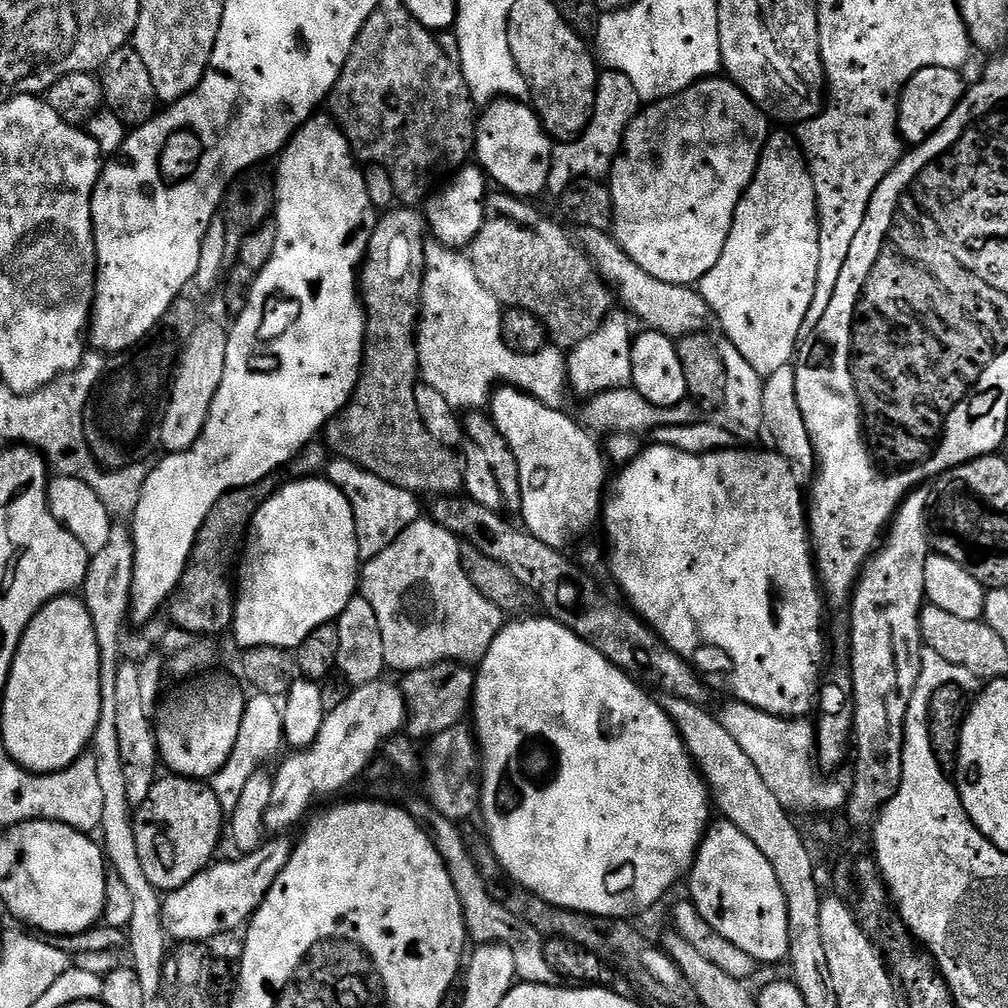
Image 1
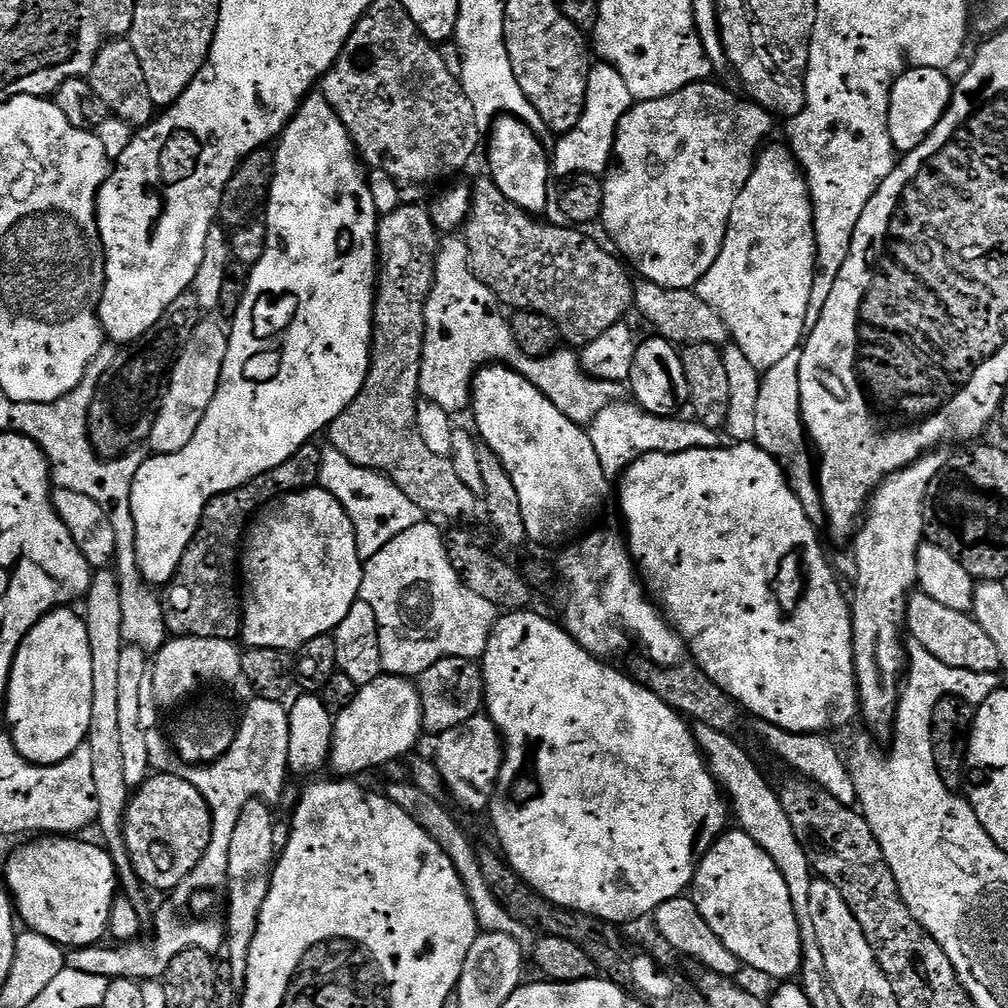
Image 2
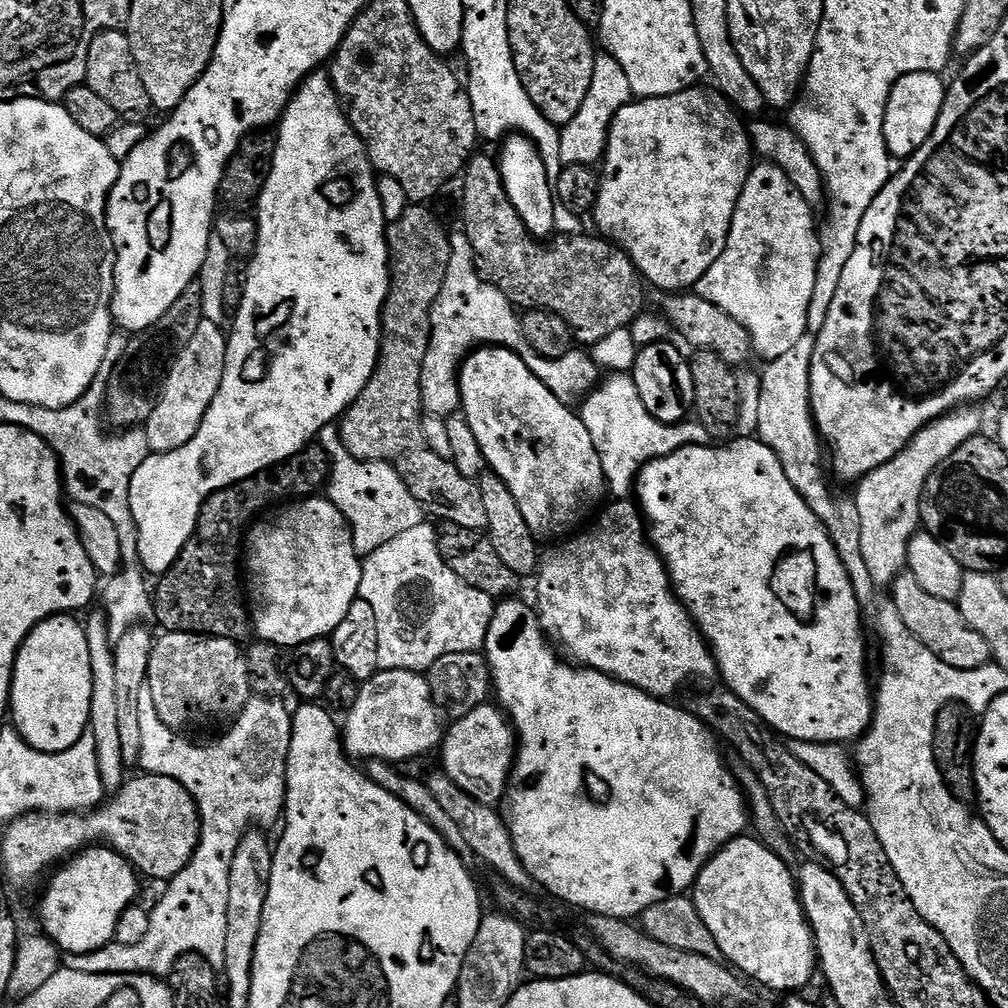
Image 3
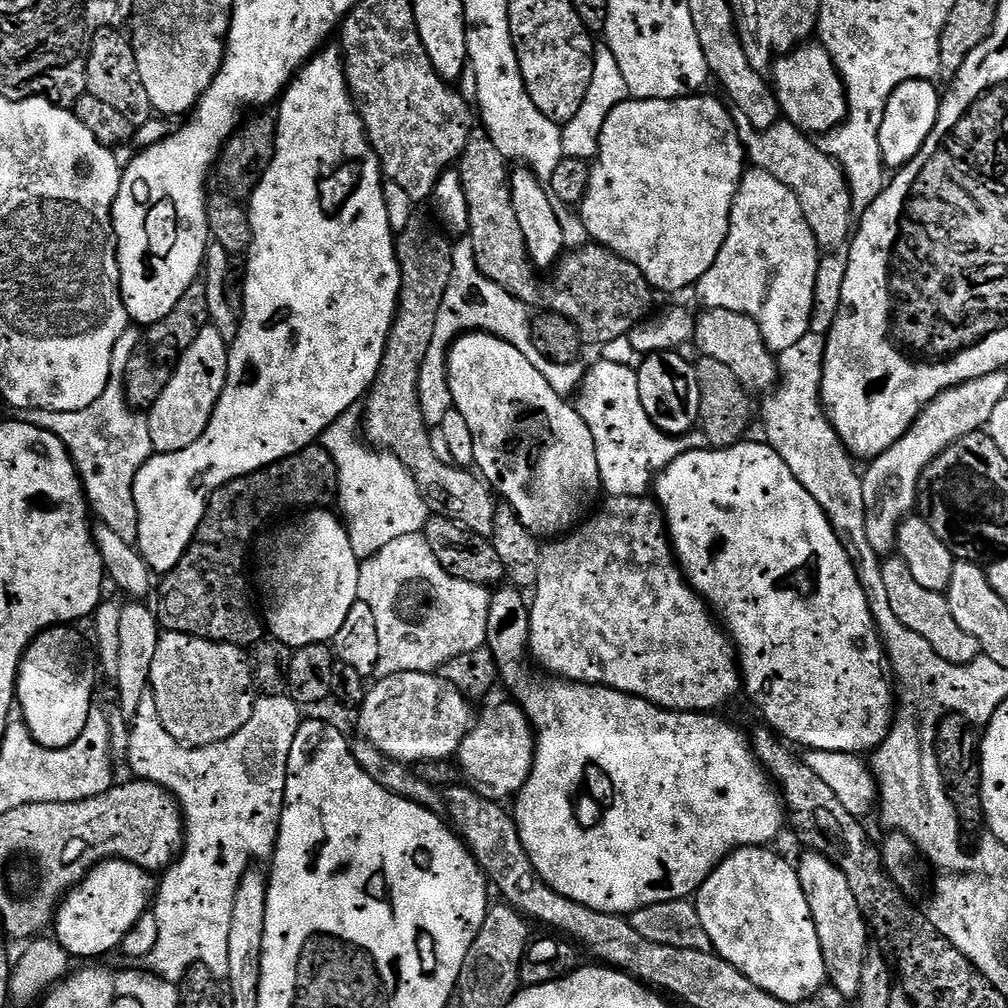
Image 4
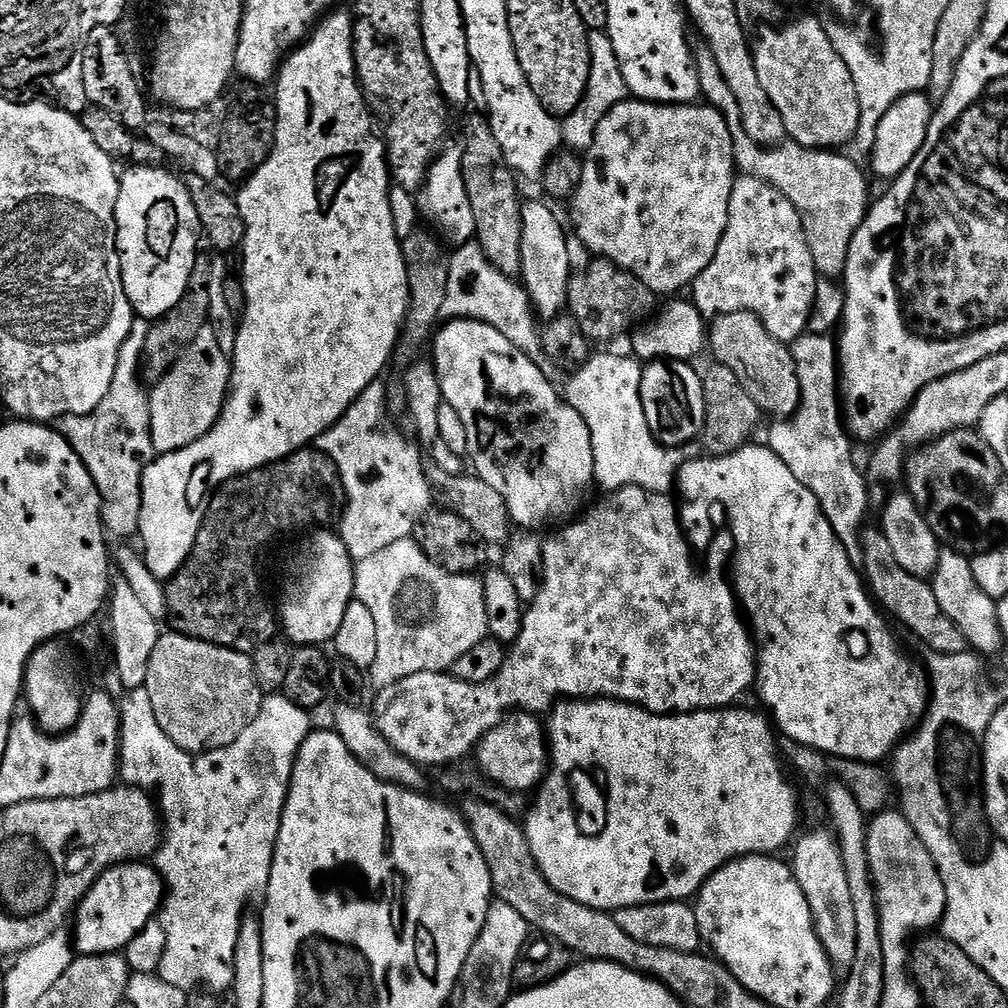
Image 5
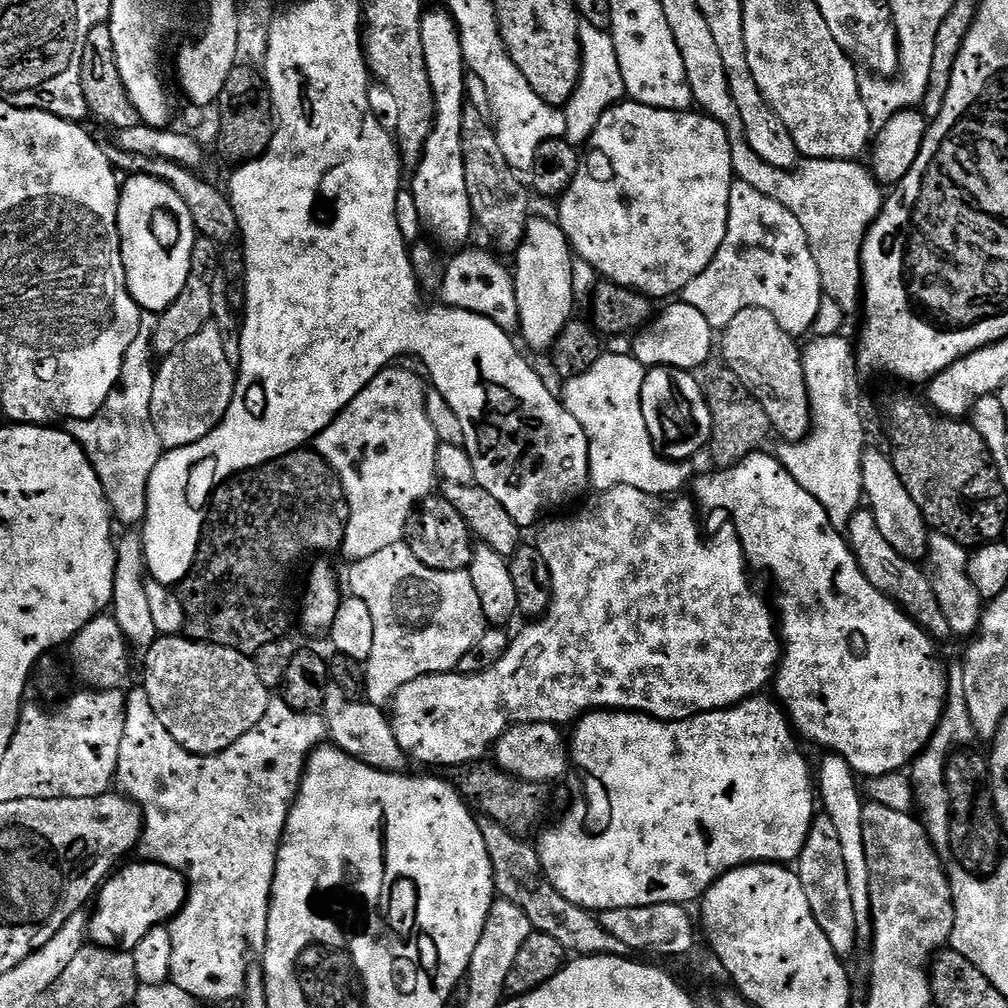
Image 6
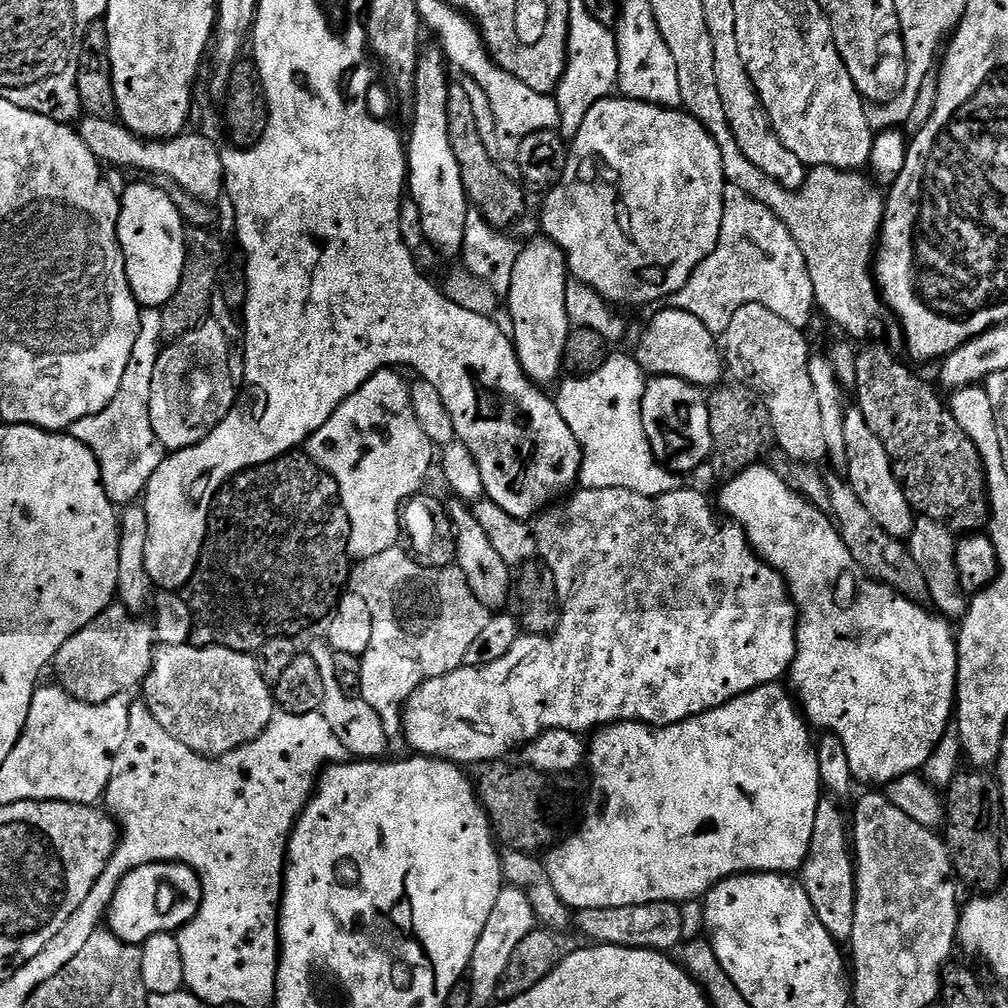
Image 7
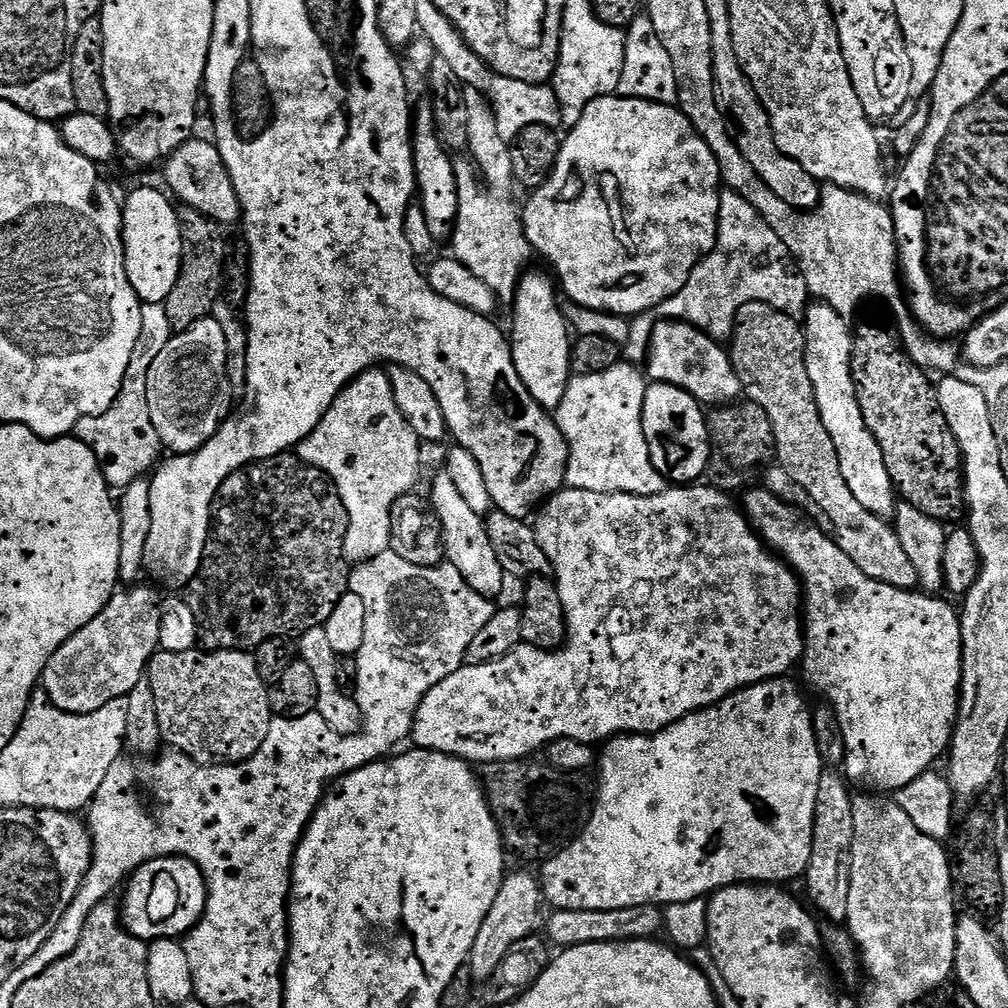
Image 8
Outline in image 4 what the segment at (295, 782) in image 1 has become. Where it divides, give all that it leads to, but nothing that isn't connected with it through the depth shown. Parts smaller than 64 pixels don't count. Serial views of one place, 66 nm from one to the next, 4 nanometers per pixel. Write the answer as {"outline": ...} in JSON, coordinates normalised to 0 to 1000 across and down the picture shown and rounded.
{"outline":[[[396,667],[376,672],[355,703],[357,726],[379,748],[402,756],[428,756],[451,751],[470,717],[469,699],[450,680],[427,667]]]}

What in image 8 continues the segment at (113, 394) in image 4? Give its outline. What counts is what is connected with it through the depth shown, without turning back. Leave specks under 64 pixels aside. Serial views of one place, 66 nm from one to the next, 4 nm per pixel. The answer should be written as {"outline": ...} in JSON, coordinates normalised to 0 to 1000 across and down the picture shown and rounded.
{"outline":[[[141,301],[141,331],[137,331],[137,339],[133,343],[133,351],[129,355],[117,395],[109,407],[96,413],[86,413],[75,420],[74,436],[93,446],[99,455],[103,472],[112,485],[122,486],[135,476],[144,475],[160,455],[161,441],[157,427],[153,427],[153,415],[149,415],[149,399],[145,395],[145,375],[149,371],[149,363],[153,363],[153,355],[165,347],[165,339],[169,339],[172,332],[173,326],[163,303]]]}

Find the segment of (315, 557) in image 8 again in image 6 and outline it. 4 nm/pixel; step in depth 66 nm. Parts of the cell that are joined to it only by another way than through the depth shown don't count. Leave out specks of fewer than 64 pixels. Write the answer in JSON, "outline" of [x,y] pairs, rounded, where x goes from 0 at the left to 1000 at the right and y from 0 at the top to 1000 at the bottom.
{"outline":[[[295,446],[284,450],[275,456],[267,456],[265,460],[249,464],[231,472],[229,476],[219,479],[211,488],[209,496],[206,497],[204,511],[202,513],[202,528],[198,531],[196,550],[192,554],[192,562],[188,569],[177,581],[177,590],[180,595],[181,605],[184,606],[184,619],[182,626],[186,634],[200,639],[215,639],[221,643],[235,643],[243,649],[252,649],[264,637],[285,632],[286,622],[292,619],[292,611],[286,608],[286,567],[301,552],[309,548],[334,548],[341,542],[341,527],[345,521],[345,495],[341,489],[339,478],[333,472],[332,466],[321,457],[313,446]]]}

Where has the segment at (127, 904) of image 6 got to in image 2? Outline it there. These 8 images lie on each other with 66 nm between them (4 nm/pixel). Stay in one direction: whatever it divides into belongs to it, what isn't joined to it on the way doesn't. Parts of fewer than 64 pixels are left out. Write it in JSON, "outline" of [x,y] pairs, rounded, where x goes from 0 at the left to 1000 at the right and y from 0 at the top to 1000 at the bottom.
{"outline":[[[44,827],[39,831],[29,832],[32,833],[29,837],[13,843],[12,850],[4,861],[8,868],[6,880],[23,920],[50,931],[64,942],[89,940],[98,938],[102,934],[99,932],[107,929],[109,903],[117,888],[115,860],[106,840],[98,836],[86,837],[79,832],[83,831],[68,831],[63,827]]]}

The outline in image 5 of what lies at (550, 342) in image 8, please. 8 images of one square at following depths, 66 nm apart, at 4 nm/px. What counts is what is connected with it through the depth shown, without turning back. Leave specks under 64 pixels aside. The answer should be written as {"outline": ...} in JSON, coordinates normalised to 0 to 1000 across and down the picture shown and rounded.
{"outline":[[[524,202],[518,205],[518,244],[516,245],[515,277],[524,290],[531,313],[537,318],[549,317],[561,309],[563,301],[563,282],[569,269],[562,249],[564,231],[556,223],[552,210],[544,202]]]}

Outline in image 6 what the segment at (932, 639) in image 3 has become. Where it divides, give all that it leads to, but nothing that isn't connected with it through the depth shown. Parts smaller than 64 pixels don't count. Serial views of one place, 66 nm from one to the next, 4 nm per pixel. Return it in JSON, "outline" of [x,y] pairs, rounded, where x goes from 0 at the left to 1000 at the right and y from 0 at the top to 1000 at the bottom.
{"outline":[[[854,506],[847,510],[839,525],[839,535],[855,569],[859,569],[859,573],[869,584],[896,603],[905,616],[915,621],[915,625],[919,625],[926,635],[936,637],[945,630],[942,618],[938,617],[938,612],[935,609],[930,590],[924,584],[918,564],[910,557],[893,552],[891,546],[887,546],[887,542],[879,538],[879,533],[875,531],[875,526],[871,526],[871,518],[863,506]]]}

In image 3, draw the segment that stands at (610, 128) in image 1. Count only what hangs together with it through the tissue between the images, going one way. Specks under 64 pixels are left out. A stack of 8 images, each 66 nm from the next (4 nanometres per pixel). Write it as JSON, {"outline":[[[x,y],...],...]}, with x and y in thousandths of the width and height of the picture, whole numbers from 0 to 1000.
{"outline":[[[592,55],[589,62],[589,77],[585,77],[585,89],[581,93],[581,101],[577,101],[577,109],[573,109],[567,120],[556,127],[557,164],[594,164],[599,158],[599,150],[603,144],[603,130],[613,109],[628,102],[628,99],[625,77],[621,77],[621,69],[608,56]]]}

